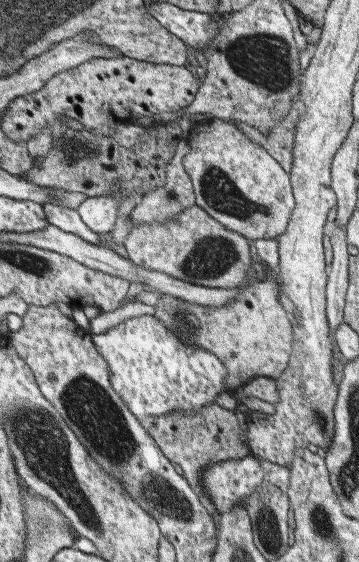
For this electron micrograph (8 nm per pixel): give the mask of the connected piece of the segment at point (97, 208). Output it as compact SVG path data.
M113 193L107 196L87 197L76 209L83 222L93 232L110 232L119 217L122 199Z

